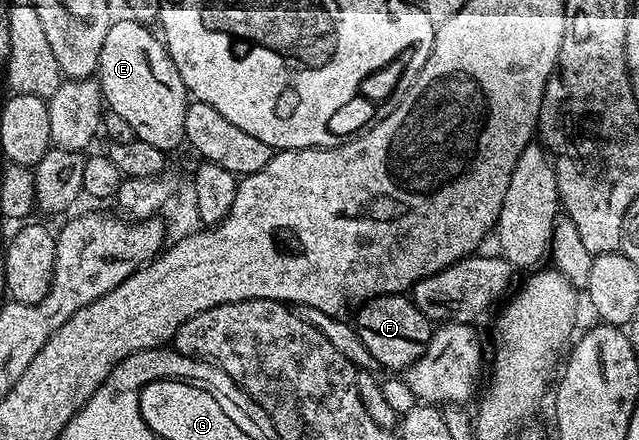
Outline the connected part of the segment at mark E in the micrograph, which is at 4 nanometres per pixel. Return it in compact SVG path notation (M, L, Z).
M129 18L115 19L104 37L104 46L100 50L96 79L102 88L102 99L109 111L120 114L128 126L132 126L137 139L148 142L148 146L156 146L162 152L173 153L173 148L183 147L186 131L184 130L184 114L188 103L188 93L176 66L172 62L170 52L165 43L157 35L150 33L145 24Z

